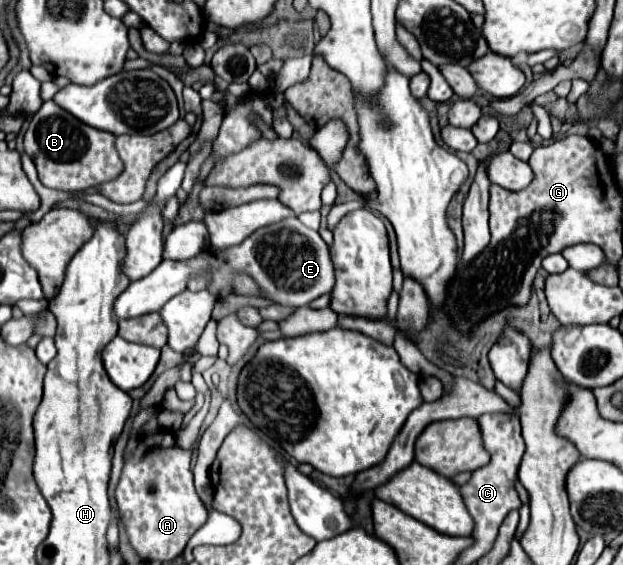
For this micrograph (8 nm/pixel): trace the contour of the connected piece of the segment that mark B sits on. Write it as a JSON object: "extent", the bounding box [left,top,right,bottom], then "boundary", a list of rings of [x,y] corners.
{"extent":[25,100,123,192],"boundary":[[[53,100],[43,102],[39,112],[29,118],[29,126],[25,132],[25,152],[33,158],[39,180],[47,188],[77,192],[97,186],[99,182],[107,182],[107,178],[115,178],[119,170],[123,170],[123,162],[115,150],[115,136],[111,132],[103,132],[91,128],[77,120],[73,114],[57,106]]]}

